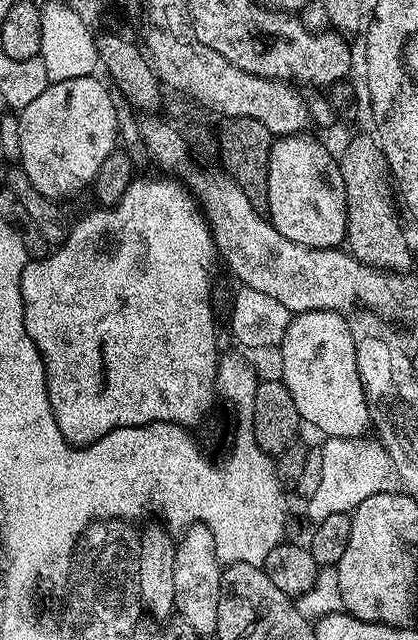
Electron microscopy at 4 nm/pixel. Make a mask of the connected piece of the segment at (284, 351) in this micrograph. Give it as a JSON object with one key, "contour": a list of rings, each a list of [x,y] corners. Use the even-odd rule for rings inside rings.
{"contour":[[[316,310],[294,315],[279,343],[281,350],[281,380],[291,392],[302,421],[317,428],[324,437],[360,439],[369,430],[369,409],[362,388],[362,380],[358,374],[355,360],[354,340],[350,332],[350,321],[339,312],[333,310]]]}

